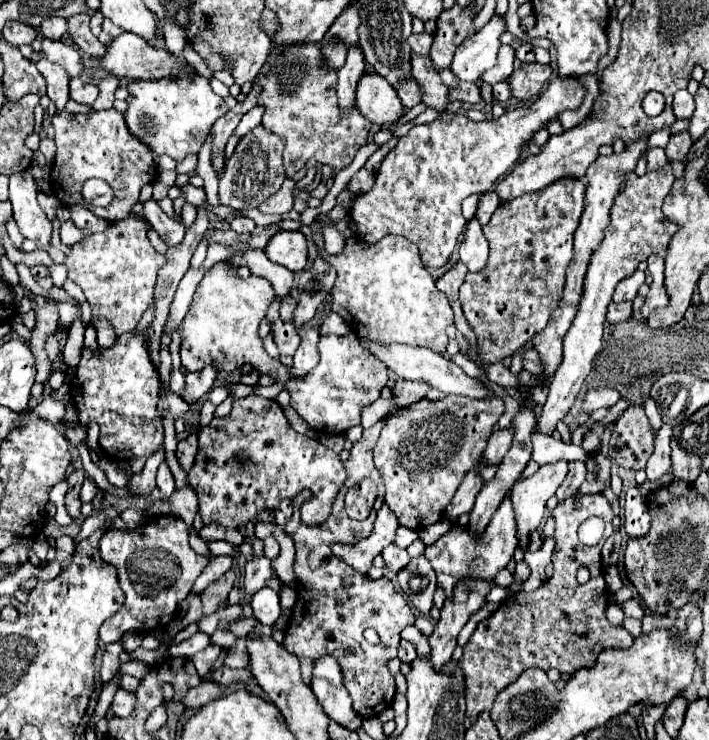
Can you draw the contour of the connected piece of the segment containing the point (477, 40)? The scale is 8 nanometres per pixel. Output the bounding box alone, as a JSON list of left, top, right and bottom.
[450,17,506,81]

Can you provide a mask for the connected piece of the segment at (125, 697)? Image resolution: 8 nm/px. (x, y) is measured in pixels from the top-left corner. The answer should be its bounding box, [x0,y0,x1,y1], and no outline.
[112,691,136,717]

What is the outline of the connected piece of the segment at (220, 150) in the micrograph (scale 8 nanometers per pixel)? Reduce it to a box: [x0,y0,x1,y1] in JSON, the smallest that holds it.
[212,87,260,173]

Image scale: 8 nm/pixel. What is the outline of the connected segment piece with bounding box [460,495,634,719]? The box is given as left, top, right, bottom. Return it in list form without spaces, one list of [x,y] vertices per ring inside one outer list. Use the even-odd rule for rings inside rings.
[[[574,495],[564,499],[552,511],[556,521],[554,531],[554,577],[532,593],[516,593],[516,605],[500,603],[500,607],[482,623],[478,623],[474,635],[464,647],[460,669],[466,683],[466,717],[476,719],[482,711],[490,711],[496,695],[514,683],[522,671],[538,667],[542,671],[558,669],[560,673],[574,673],[594,663],[598,653],[608,647],[630,647],[634,637],[624,627],[614,627],[606,619],[608,589],[602,573],[600,549],[606,537],[612,535],[612,509],[604,495]],[[588,517],[600,517],[606,523],[604,537],[598,545],[586,547],[580,543],[576,531]],[[580,567],[590,569],[590,581],[580,585],[576,571]]]

